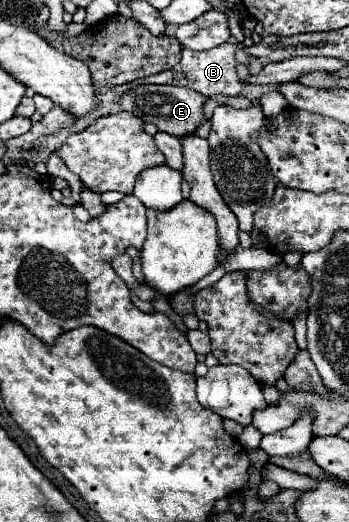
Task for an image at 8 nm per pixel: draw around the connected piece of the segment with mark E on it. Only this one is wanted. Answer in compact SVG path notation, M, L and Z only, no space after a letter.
M146 84L146 86L132 86L132 90L128 90L120 98L120 106L122 106L122 110L140 116L144 122L156 124L160 132L182 138L182 136L186 136L186 132L196 132L196 128L206 122L206 116L204 116L206 100L208 98L204 98L200 92L190 90L190 88Z

